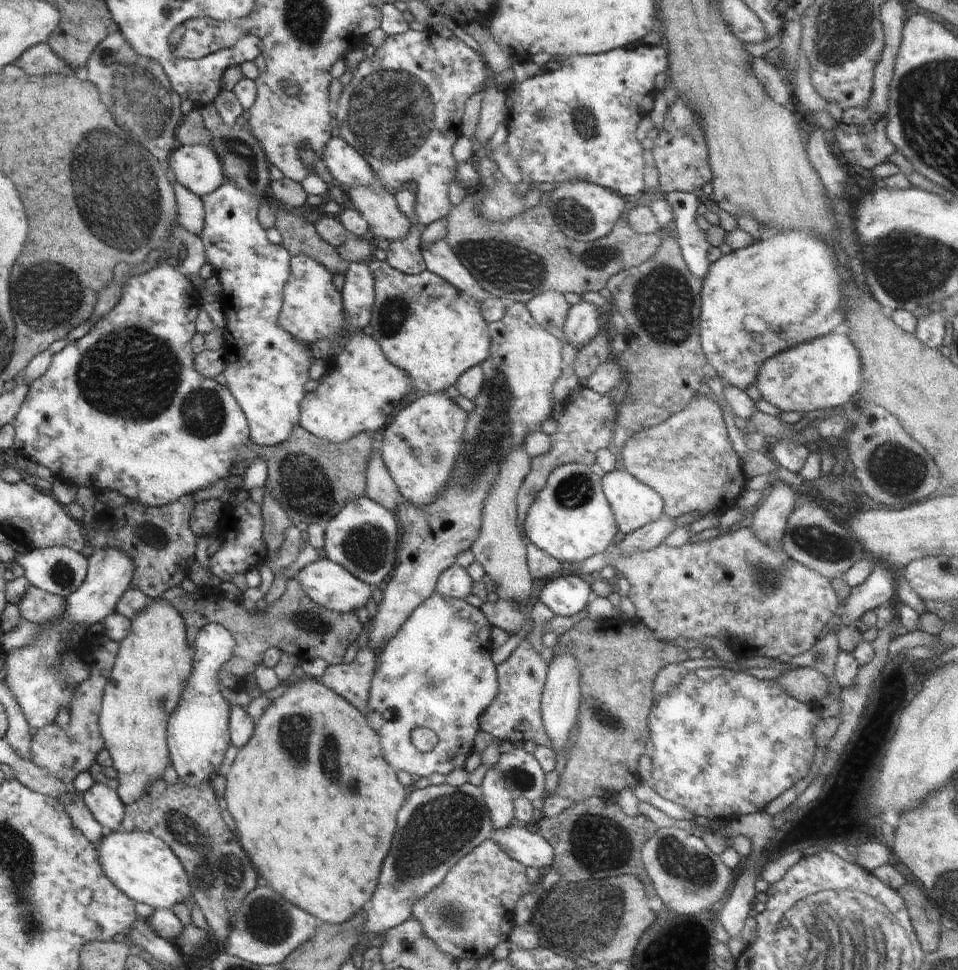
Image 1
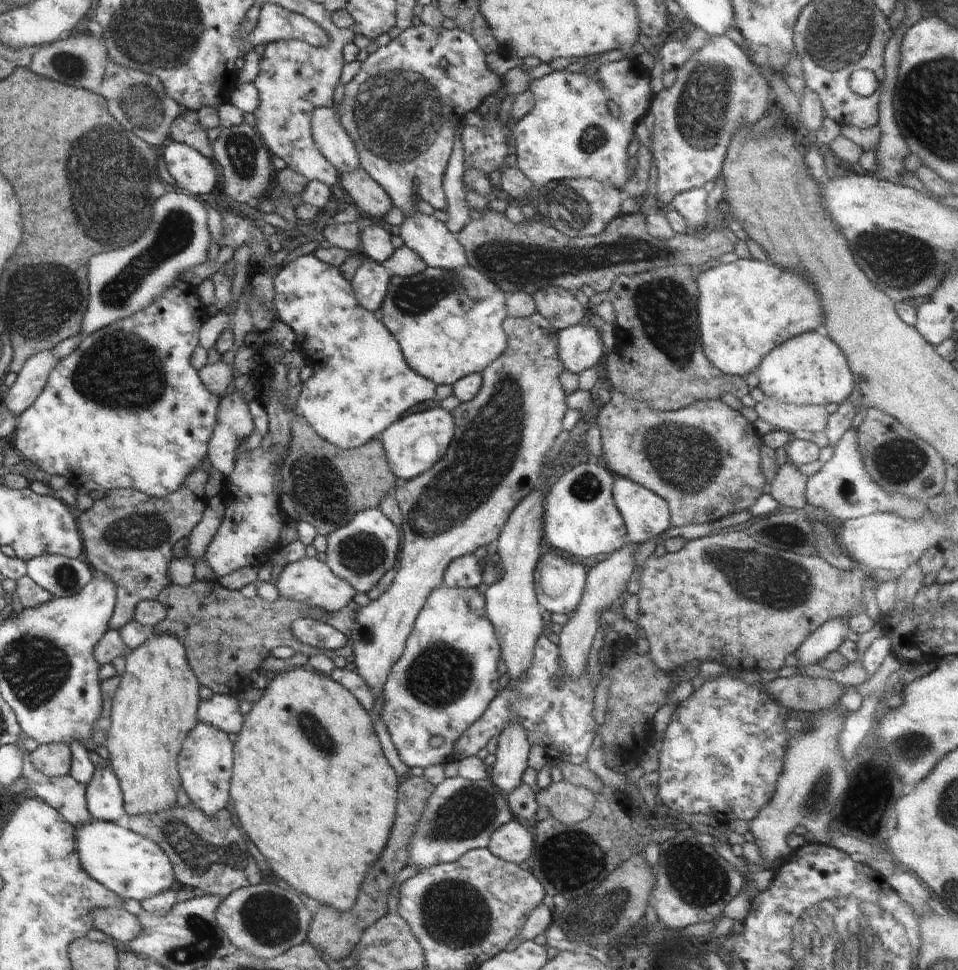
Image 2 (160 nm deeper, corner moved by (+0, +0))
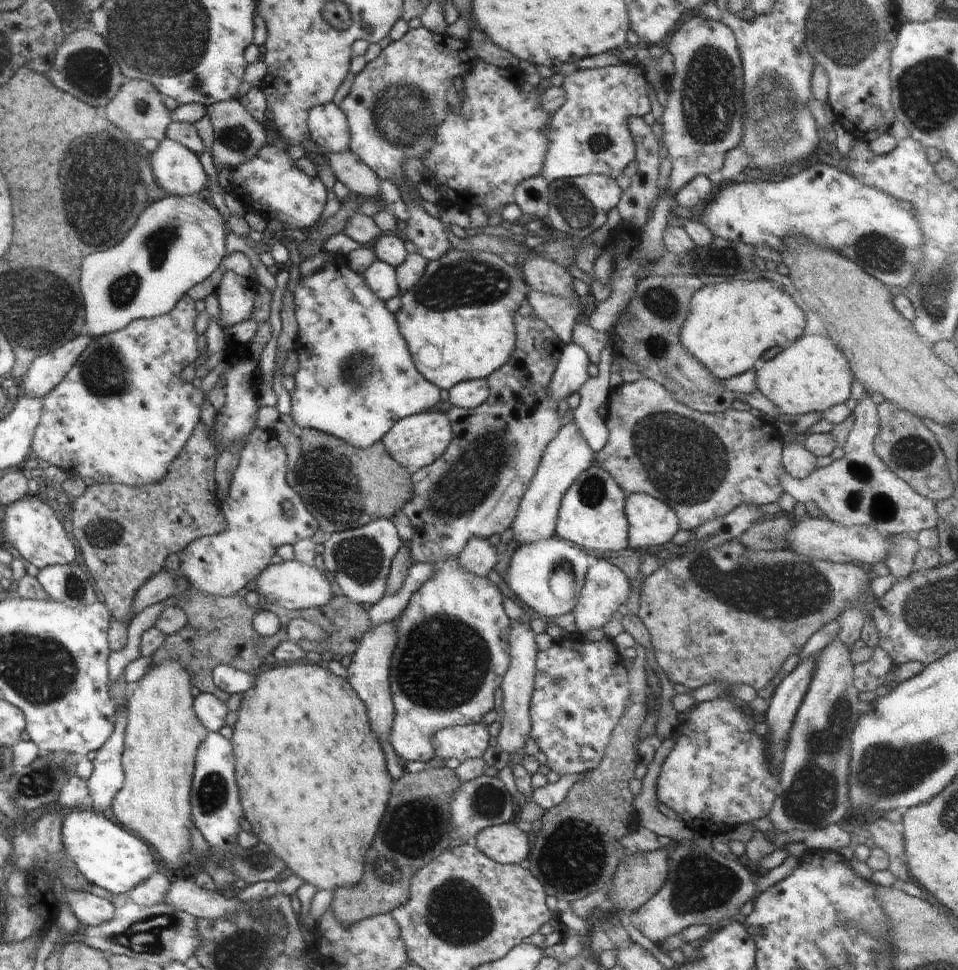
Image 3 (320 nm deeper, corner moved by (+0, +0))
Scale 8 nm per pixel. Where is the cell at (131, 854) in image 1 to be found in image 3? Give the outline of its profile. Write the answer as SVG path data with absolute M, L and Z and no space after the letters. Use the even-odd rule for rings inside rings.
M74 810L62 822L62 840L66 854L90 884L96 884L114 894L128 894L146 881L158 867L163 869L147 843L106 819L100 811Z

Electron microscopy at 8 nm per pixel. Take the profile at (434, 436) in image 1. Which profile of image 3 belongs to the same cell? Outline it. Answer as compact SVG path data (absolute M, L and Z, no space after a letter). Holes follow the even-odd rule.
M426 411L401 418L381 438L388 454L410 472L417 471L444 454L452 442L453 432L450 421L444 413Z

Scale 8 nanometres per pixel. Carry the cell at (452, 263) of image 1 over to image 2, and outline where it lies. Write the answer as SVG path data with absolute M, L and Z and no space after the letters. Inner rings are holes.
M424 23L410 25L386 46L369 54L358 74L345 86L345 95L339 106L352 108L352 118L357 122L359 134L350 136L358 151L360 166L388 193L393 206L404 211L406 218L398 234L404 245L419 254L428 267L456 270L468 265L457 235L434 215L416 209L416 202L425 200L436 210L446 209L442 179L452 154L454 128L459 123L464 124L466 112L478 110L484 100L502 86L502 77L492 72L485 59L486 54L476 39L458 27L432 28Z

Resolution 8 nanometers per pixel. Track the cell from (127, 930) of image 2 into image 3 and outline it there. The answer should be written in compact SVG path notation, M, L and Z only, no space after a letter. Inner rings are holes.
M66 889L64 896L68 908L78 918L82 927L103 925L103 922L114 917L116 908L108 899L80 889Z

